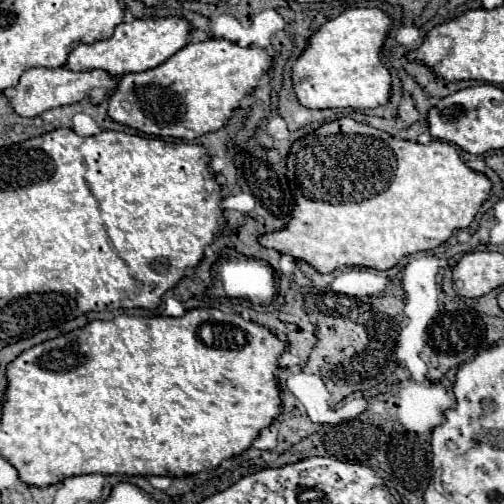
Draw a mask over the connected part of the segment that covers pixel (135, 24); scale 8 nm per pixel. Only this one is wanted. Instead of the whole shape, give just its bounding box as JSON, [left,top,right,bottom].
[65,17,191,77]

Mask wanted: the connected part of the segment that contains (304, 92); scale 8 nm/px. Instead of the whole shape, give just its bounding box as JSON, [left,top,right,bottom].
[291,7,391,109]

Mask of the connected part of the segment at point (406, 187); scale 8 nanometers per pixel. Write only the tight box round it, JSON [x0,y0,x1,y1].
[259,117,491,273]

